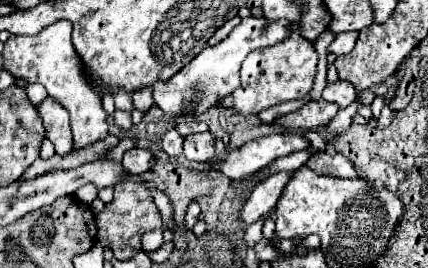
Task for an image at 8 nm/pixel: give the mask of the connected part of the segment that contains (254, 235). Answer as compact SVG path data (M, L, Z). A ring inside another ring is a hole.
M276 207L260 217L260 220L256 221L246 229L244 234L244 240L247 244L257 243L263 238L262 228L264 221L266 220L266 218L274 216L275 211Z

